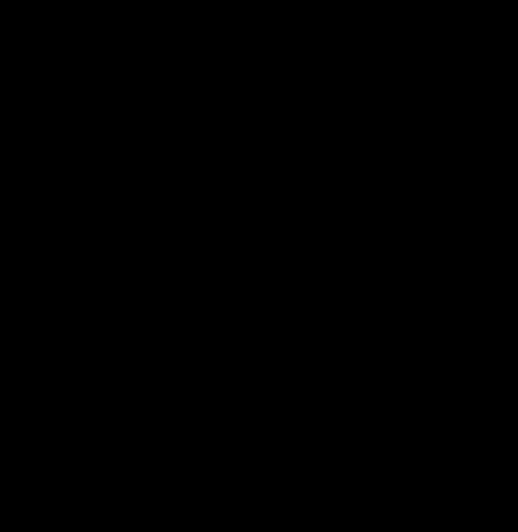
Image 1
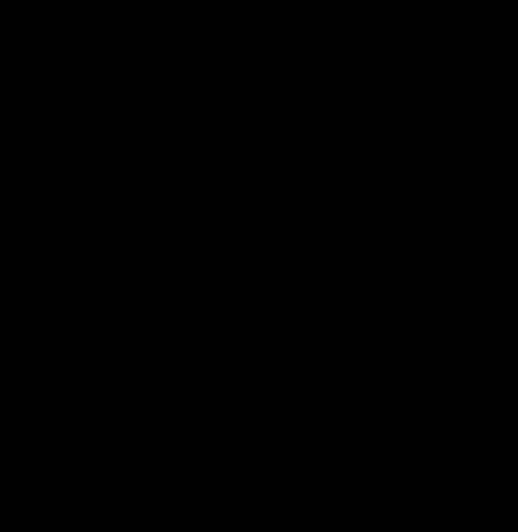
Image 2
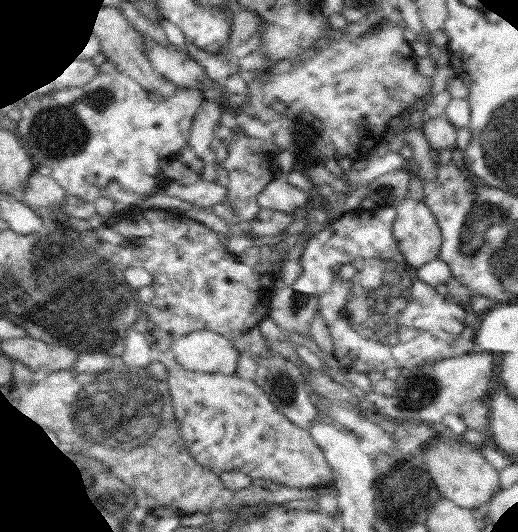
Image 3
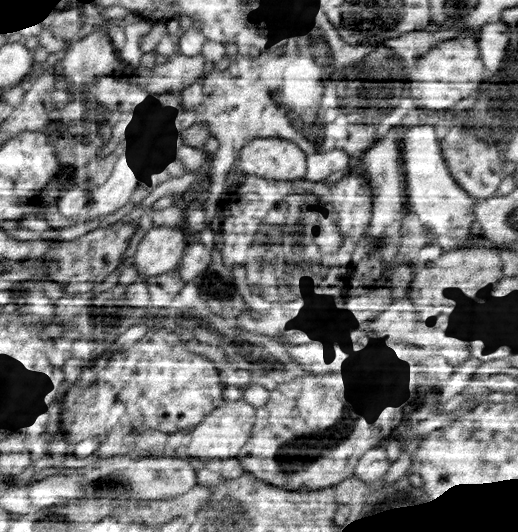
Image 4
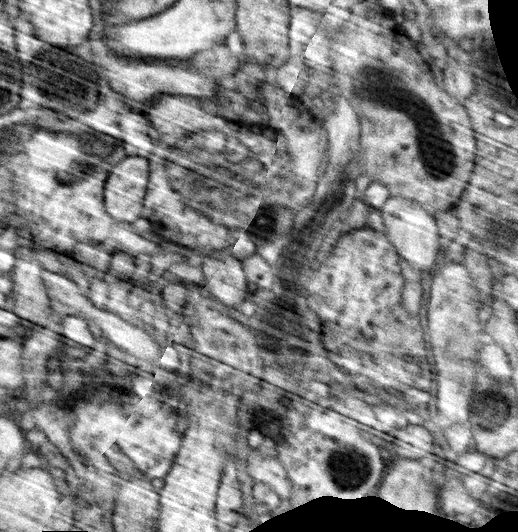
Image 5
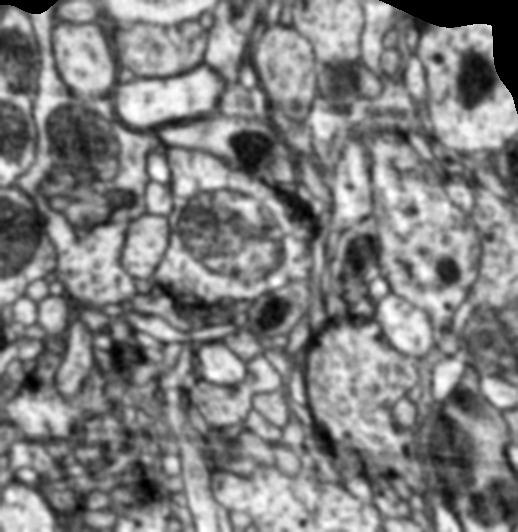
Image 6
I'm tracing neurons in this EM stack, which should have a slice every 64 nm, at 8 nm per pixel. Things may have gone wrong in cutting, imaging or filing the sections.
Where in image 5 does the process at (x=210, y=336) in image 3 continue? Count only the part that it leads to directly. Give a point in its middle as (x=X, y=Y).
(x=413, y=231)

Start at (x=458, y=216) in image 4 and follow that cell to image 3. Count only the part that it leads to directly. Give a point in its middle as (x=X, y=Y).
(x=508, y=334)

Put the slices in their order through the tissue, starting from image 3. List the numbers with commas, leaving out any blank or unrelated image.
3, 6, 4, 5

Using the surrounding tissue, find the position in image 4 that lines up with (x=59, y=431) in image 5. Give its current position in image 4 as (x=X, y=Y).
(x=25, y=116)

